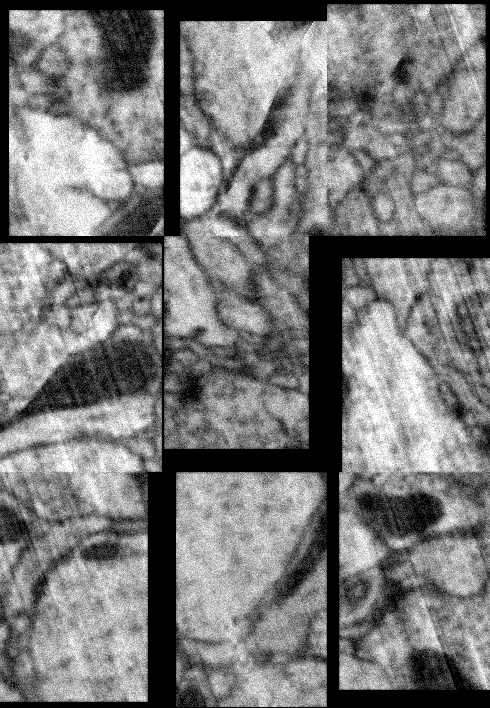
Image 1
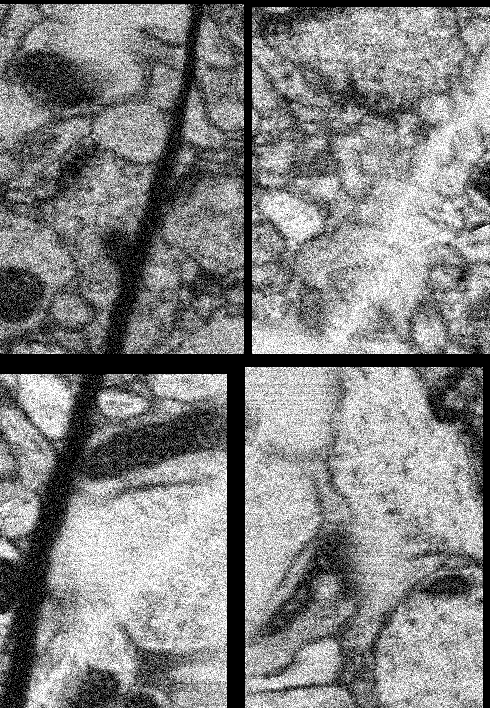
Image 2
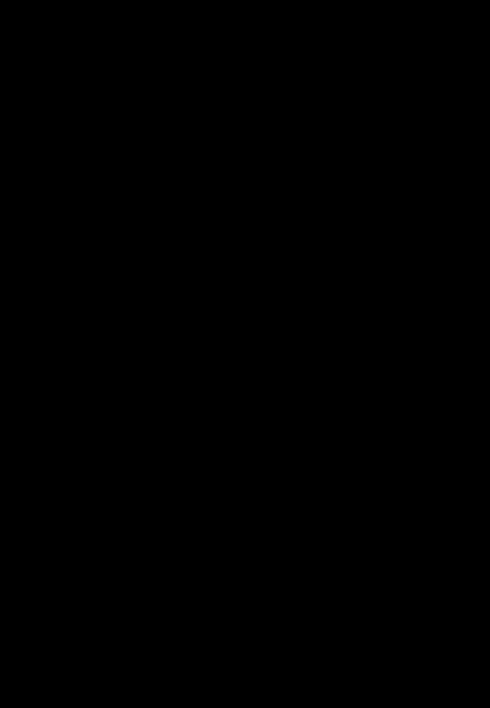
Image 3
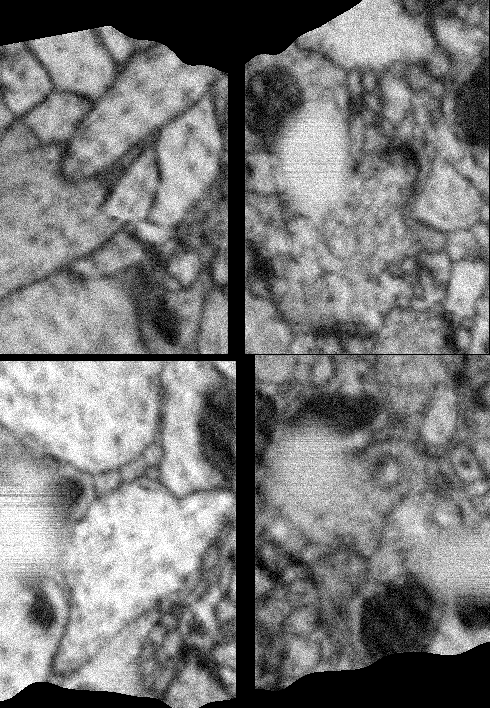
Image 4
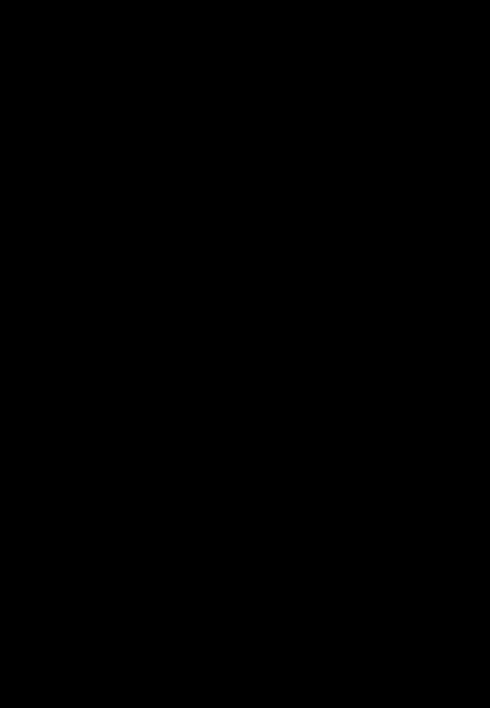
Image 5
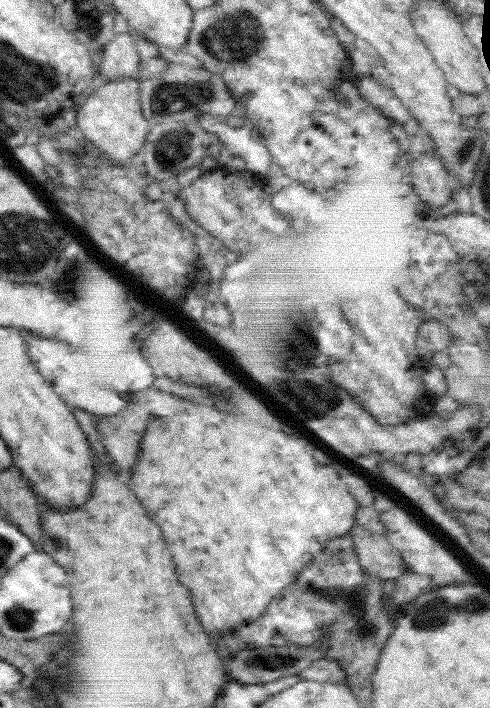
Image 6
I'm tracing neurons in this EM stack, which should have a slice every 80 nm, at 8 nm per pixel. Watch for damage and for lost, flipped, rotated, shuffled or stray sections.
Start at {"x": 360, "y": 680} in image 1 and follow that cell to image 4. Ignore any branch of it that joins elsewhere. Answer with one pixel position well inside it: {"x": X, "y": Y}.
{"x": 283, "y": 98}

